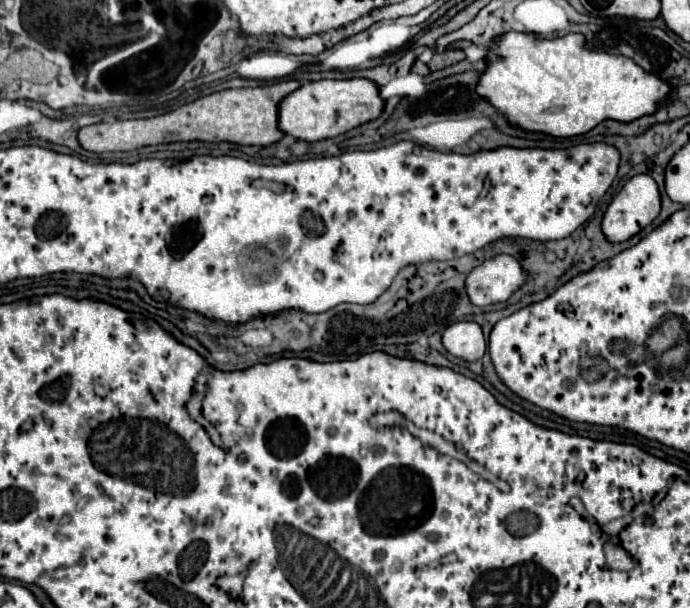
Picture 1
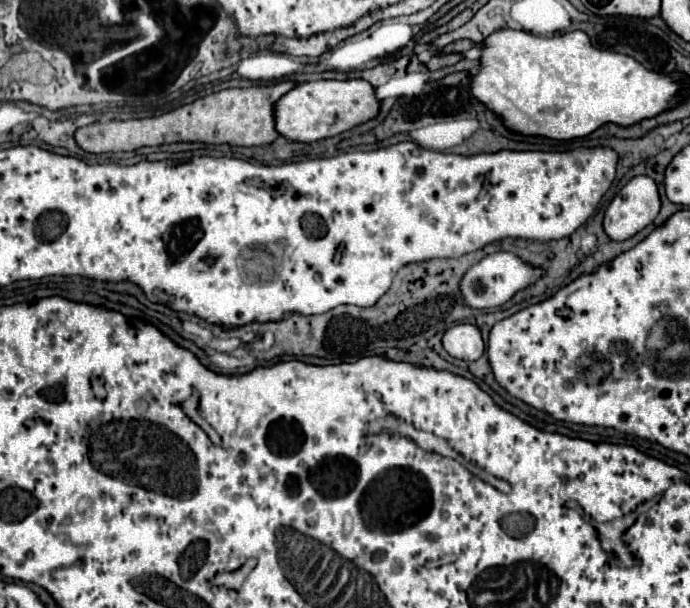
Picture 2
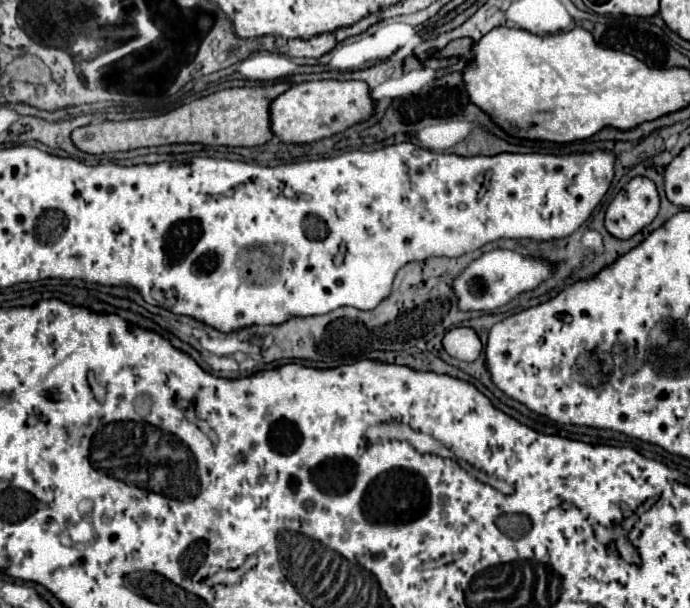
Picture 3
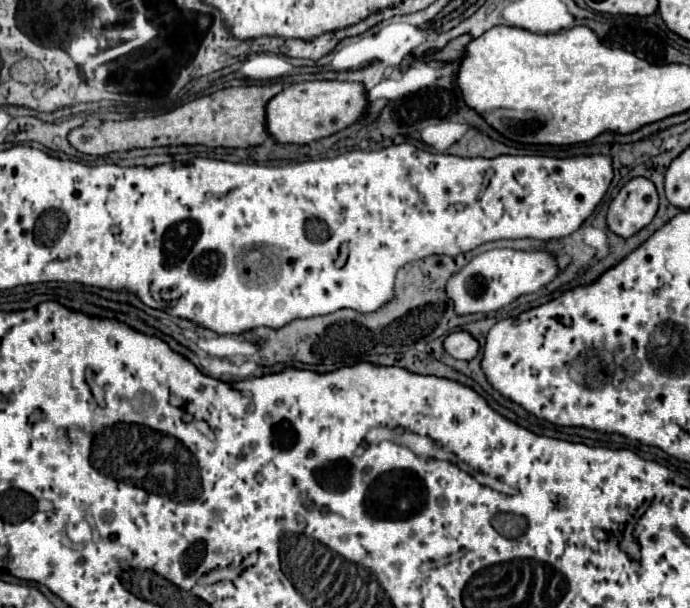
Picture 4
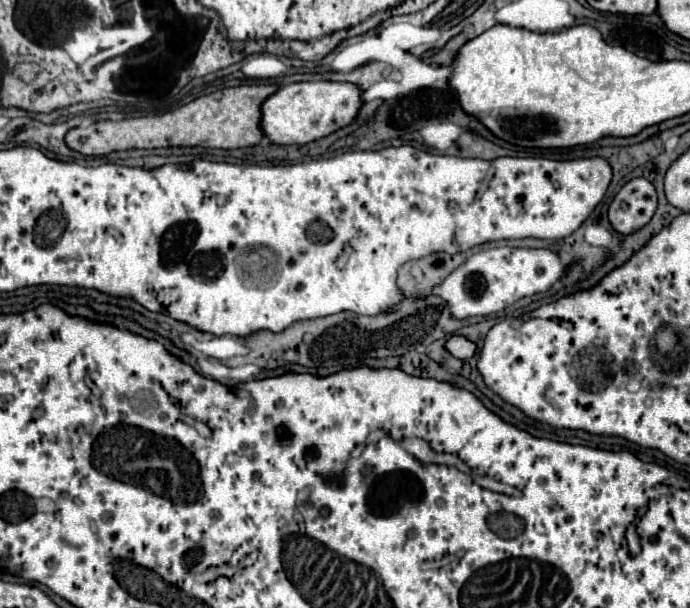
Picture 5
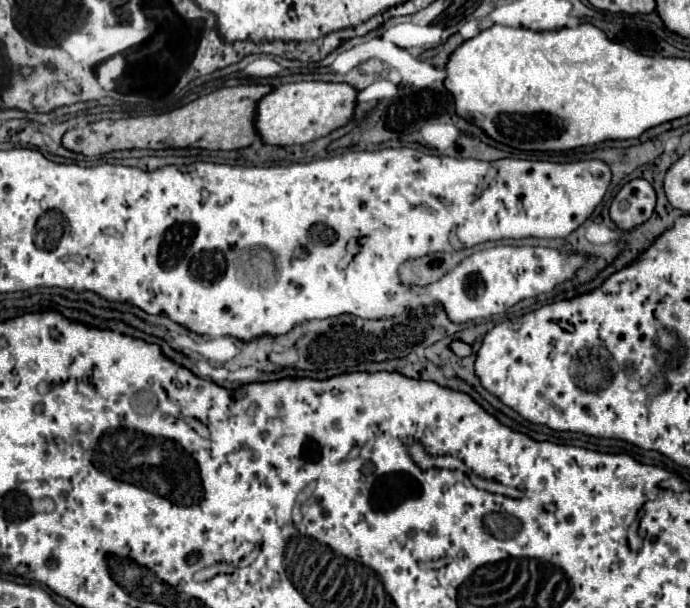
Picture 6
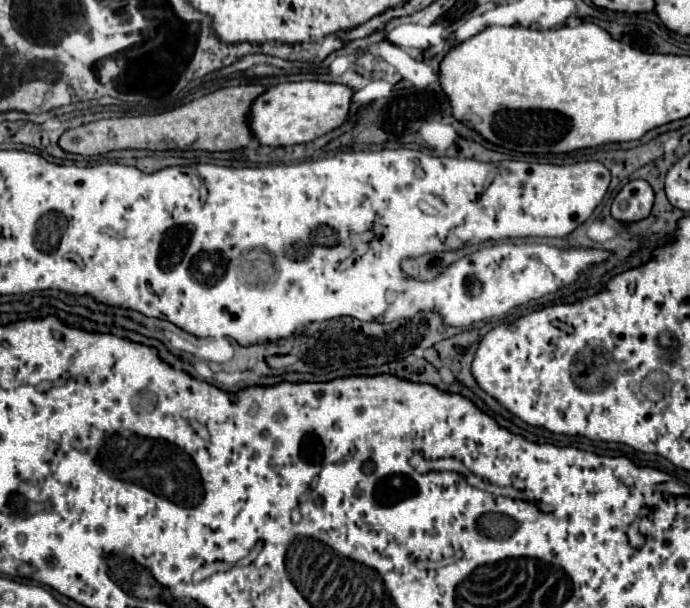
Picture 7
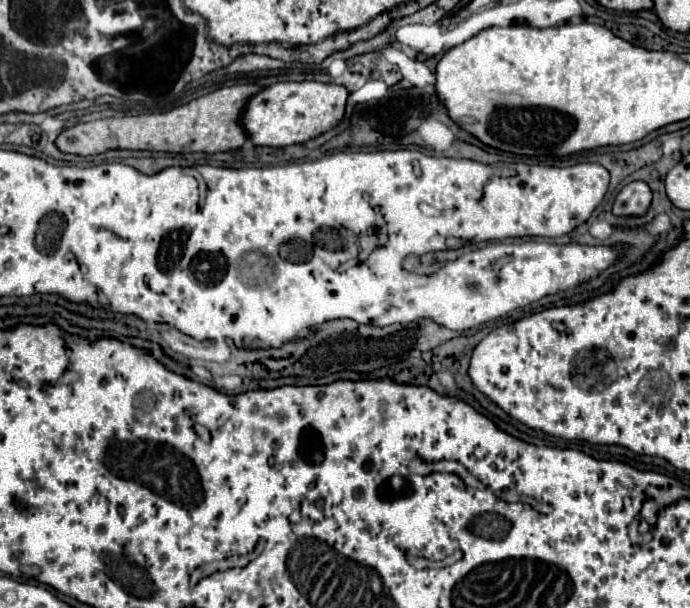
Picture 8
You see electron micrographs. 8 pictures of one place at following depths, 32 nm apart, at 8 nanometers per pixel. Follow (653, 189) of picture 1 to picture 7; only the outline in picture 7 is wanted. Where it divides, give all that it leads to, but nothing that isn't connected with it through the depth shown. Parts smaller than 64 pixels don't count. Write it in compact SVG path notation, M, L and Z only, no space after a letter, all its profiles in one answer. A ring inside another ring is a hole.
M646 180L628 182L612 202L612 216L616 220L634 222L650 214L654 204L654 192Z

